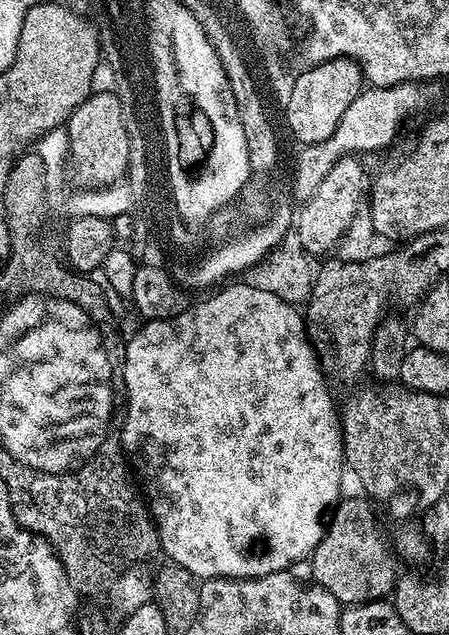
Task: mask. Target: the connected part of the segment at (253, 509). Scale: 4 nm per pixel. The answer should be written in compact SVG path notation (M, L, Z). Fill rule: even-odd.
M235 282L218 287L213 292L214 296L199 301L194 308L193 305L186 307L178 316L142 323L142 328L130 338L129 345L125 348L121 447L124 448L128 463L143 489L149 514L157 526L160 551L166 552L169 555L166 557L172 563L183 566L183 570L202 581L222 578L245 580L249 576L266 576L272 572L292 569L292 564L299 563L304 556L306 559L320 542L323 517L343 496L343 449L339 433L339 414L335 408L333 410L333 398L325 385L327 377L319 367L302 313L300 316L292 303L281 300L267 290L257 289L251 282L231 283Z

